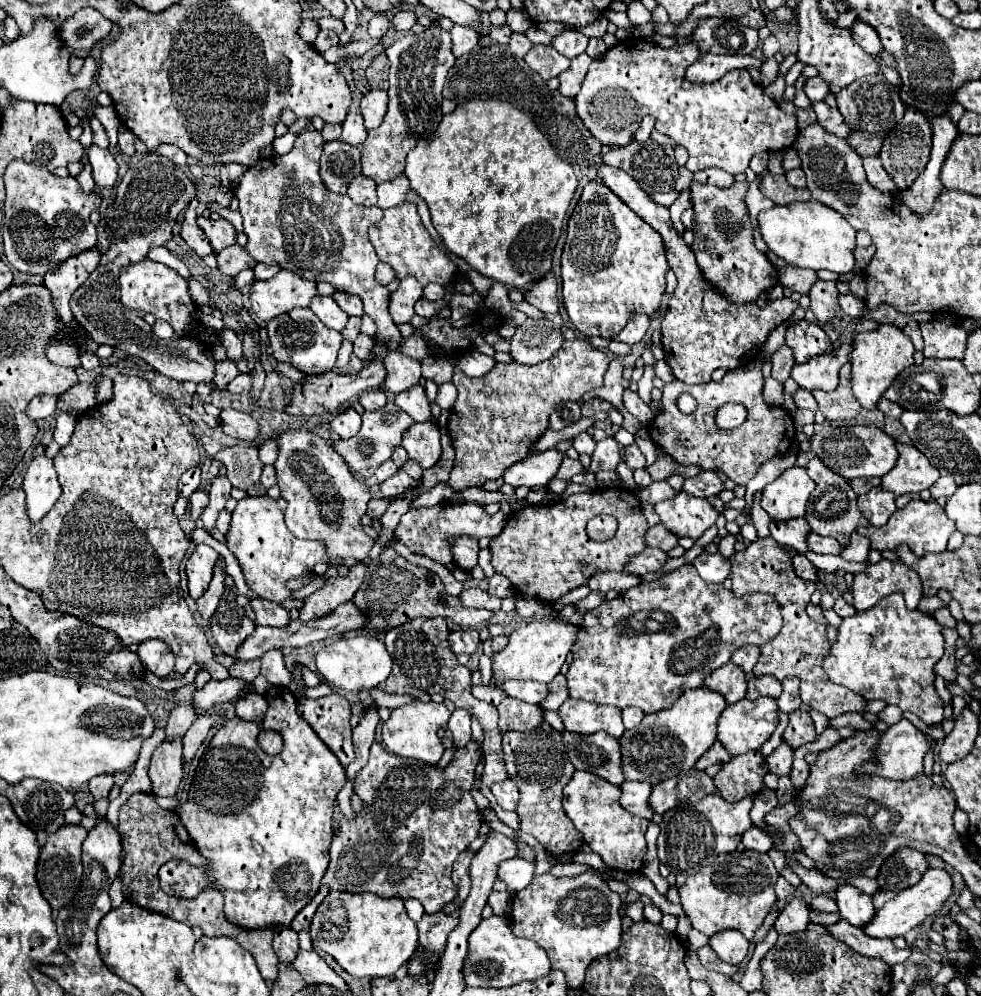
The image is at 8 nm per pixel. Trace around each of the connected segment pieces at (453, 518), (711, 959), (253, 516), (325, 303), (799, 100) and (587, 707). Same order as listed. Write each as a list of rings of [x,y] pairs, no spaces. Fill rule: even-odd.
[[[443,501],[435,507],[421,507],[421,509],[405,513],[401,517],[401,523],[395,529],[395,537],[399,537],[399,541],[407,545],[411,551],[419,555],[427,555],[441,565],[447,565],[453,561],[451,545],[447,543],[447,537],[455,537],[455,535],[469,535],[475,539],[497,537],[503,531],[505,523],[507,523],[507,517],[501,511],[495,515],[487,515],[479,503],[445,503]]]
[[[709,945],[699,947],[699,949],[697,949],[697,957],[699,957],[701,965],[705,965],[707,969],[711,969],[711,971],[719,971],[719,973],[725,973],[725,975],[729,975],[729,977],[735,975],[737,969],[739,969],[739,967],[735,967],[735,965],[729,965],[729,963],[719,961],[719,957],[713,953],[713,949],[711,949]]]
[[[247,497],[241,499],[233,511],[231,527],[225,535],[229,551],[237,557],[241,571],[245,575],[245,583],[251,591],[261,595],[267,601],[283,603],[289,601],[293,591],[287,587],[289,579],[307,579],[313,575],[313,567],[317,563],[327,563],[337,567],[341,561],[329,559],[323,543],[319,541],[303,541],[295,539],[283,521],[283,511],[277,507],[275,499],[265,497]]]
[[[315,295],[311,299],[309,309],[329,327],[335,331],[343,331],[347,325],[349,315],[345,315],[345,311],[339,311],[339,305],[333,301],[333,297],[323,297],[323,295]]]
[[[799,75],[797,81],[795,81],[795,99],[793,99],[793,103],[795,103],[795,107],[801,107],[801,109],[807,109],[811,105],[811,101],[807,99],[807,95],[803,91],[803,83],[805,81],[807,81],[805,75]]]
[[[567,699],[559,709],[559,715],[563,719],[565,731],[579,733],[579,735],[607,731],[609,735],[619,739],[625,731],[621,721],[621,709],[611,705],[597,705],[597,703]]]

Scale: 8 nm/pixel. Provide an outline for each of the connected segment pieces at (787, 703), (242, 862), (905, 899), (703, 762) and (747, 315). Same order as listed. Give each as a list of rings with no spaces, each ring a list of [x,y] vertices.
[[[785,677],[781,681],[783,685],[783,693],[777,699],[777,705],[781,711],[791,713],[795,709],[799,709],[801,705],[801,697],[799,697],[799,679],[797,677]]]
[[[269,687],[267,703],[269,711],[263,719],[263,727],[281,733],[281,753],[267,755],[259,747],[257,723],[239,717],[225,721],[197,765],[187,801],[177,809],[197,851],[209,859],[209,865],[193,867],[185,861],[169,861],[159,869],[161,889],[169,895],[195,897],[207,887],[219,889],[225,895],[227,921],[243,929],[271,929],[277,925],[289,927],[293,917],[315,897],[329,863],[333,803],[347,781],[339,759],[297,715],[297,699],[287,687]]]
[[[929,869],[921,877],[921,881],[917,885],[899,891],[881,909],[877,909],[875,911],[875,919],[871,919],[871,923],[865,923],[861,929],[863,929],[865,935],[871,935],[875,939],[895,939],[895,937],[903,937],[909,929],[921,925],[925,917],[929,917],[935,911],[939,911],[939,907],[947,901],[947,897],[951,895],[951,891],[953,891],[951,877],[945,871],[941,871],[941,869]]]
[[[715,741],[715,747],[711,747],[711,751],[707,751],[707,755],[703,755],[703,759],[699,759],[699,763],[695,763],[695,767],[699,771],[705,771],[709,765],[715,765],[715,763],[727,763],[731,759],[731,755],[725,751],[725,747]]]
[[[601,165],[597,173],[601,183],[607,185],[615,195],[619,195],[619,199],[629,209],[633,209],[645,223],[649,223],[663,237],[667,245],[667,261],[679,281],[669,301],[669,309],[667,315],[663,317],[663,329],[661,329],[665,361],[669,363],[673,375],[687,385],[695,385],[695,383],[709,383],[711,373],[717,367],[723,369],[745,367],[761,351],[769,331],[781,325],[787,317],[791,317],[793,311],[799,307],[799,303],[785,297],[769,301],[763,307],[757,307],[755,303],[747,305],[729,303],[703,279],[691,247],[675,233],[667,207],[653,203],[649,195],[637,185],[637,181],[631,175],[623,173],[623,169]]]

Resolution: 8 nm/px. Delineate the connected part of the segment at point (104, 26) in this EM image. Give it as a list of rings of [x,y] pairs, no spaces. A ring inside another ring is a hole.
[[[85,7],[71,15],[71,19],[65,19],[59,33],[71,55],[87,57],[93,45],[109,35],[111,27],[113,23],[107,21],[99,11]]]

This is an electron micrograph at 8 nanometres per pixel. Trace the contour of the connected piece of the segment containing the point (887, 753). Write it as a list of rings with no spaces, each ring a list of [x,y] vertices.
[[[901,719],[881,735],[877,747],[879,765],[863,763],[857,775],[869,773],[887,779],[911,779],[923,773],[923,757],[929,747],[927,737],[911,721]]]

